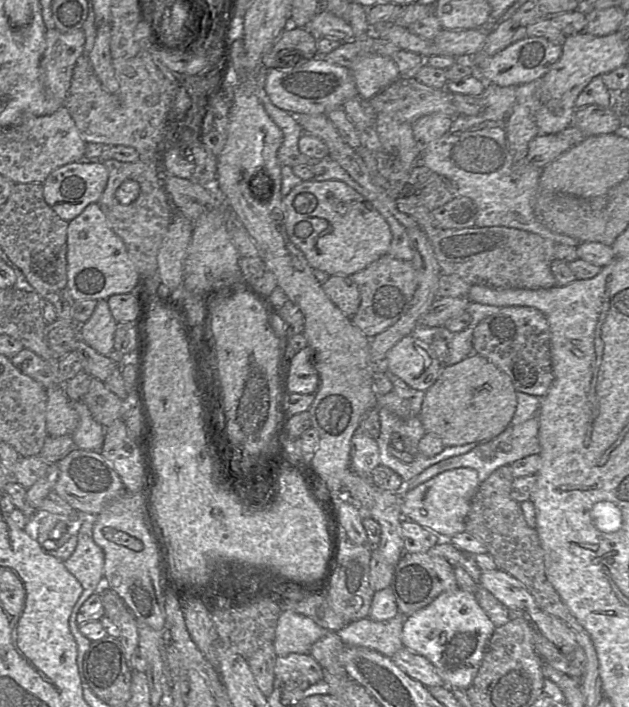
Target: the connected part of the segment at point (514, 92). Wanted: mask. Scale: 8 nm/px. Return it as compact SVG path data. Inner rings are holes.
M538 79L527 84L506 87L486 84L481 95L485 101L484 110L476 116L460 114L455 116L450 129L427 146L420 154L418 163L442 177L454 197L467 197L474 202L477 209L476 227L503 226L515 228L538 234L556 244L577 247L581 243L580 241L547 229L536 219L532 208L542 169L533 166L527 155L529 142L540 134L535 115L538 108L541 82L542 80Z

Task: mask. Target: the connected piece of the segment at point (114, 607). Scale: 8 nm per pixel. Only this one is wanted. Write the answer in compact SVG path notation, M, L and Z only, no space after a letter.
M101 587L100 594L104 607L104 616L108 617L120 629L119 640L127 663L139 647L138 623L120 596L108 587Z

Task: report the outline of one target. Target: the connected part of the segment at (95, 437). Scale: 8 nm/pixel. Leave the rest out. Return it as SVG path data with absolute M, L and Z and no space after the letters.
M70 400L70 404L79 415L79 425L71 435L77 449L101 453L106 427L94 420L82 401Z

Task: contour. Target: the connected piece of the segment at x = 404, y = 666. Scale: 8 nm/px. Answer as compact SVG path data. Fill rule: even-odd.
M403 647L393 654L391 659L407 675L426 687L445 685L434 665L415 651Z

